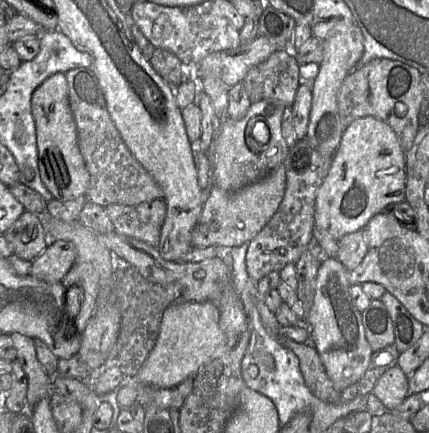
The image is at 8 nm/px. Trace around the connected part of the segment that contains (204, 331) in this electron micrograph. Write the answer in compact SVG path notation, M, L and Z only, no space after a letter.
M176 301L163 314L156 344L142 366L138 382L155 388L175 388L188 378L193 378L204 364L225 351L226 338L219 327L220 311L212 302Z

